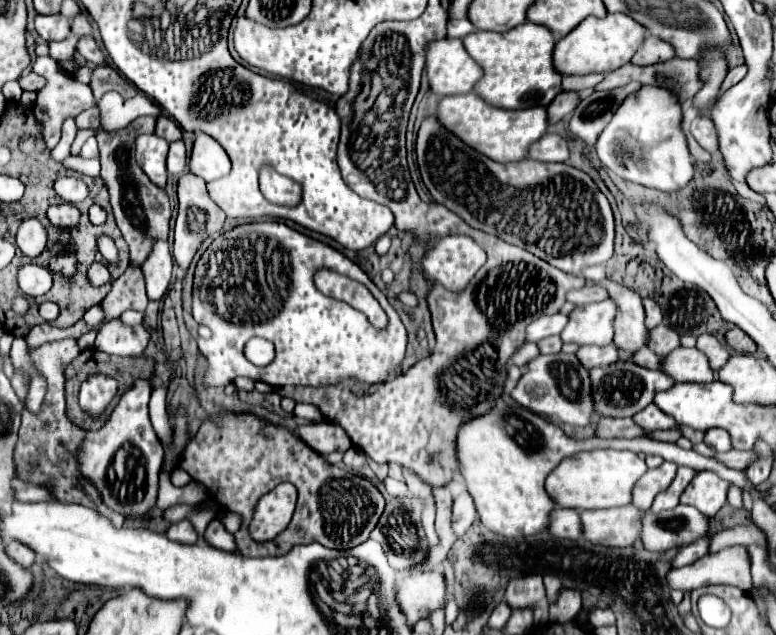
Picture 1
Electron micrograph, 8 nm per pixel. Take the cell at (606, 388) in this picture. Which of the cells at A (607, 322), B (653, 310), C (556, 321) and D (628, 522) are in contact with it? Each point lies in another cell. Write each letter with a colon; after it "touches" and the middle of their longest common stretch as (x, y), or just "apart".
A: apart
B: apart
C: apart
D: apart

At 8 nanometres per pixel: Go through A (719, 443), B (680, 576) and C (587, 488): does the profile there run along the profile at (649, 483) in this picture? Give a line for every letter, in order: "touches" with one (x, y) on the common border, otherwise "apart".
A: apart
B: apart
C: touches (636, 484)

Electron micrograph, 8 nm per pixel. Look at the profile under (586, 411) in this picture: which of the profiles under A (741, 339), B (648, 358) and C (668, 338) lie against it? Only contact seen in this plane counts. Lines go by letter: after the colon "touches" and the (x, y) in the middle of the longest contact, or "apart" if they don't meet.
A: apart
B: apart
C: apart

